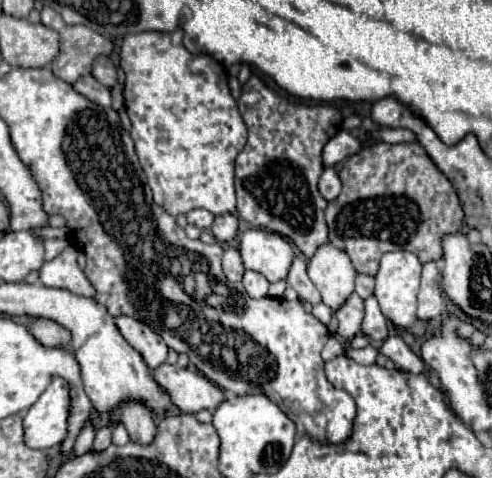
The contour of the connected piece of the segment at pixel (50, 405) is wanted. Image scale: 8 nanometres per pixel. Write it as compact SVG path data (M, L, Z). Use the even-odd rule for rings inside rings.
M53 378L41 398L23 416L23 440L29 448L47 450L61 444L67 434L69 388L63 378Z

